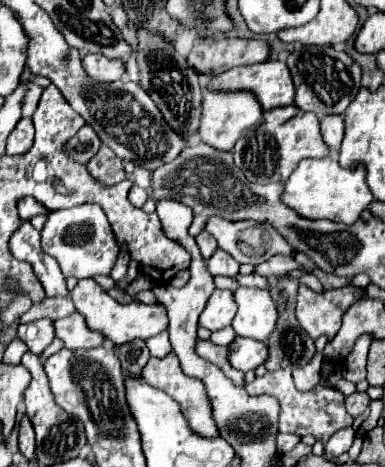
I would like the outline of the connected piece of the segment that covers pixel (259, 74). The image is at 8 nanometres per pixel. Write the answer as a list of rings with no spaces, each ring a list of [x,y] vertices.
[[[266,60],[252,66],[236,66],[210,80],[208,88],[252,90],[264,110],[288,106],[294,102],[296,94],[288,66],[278,60]]]

